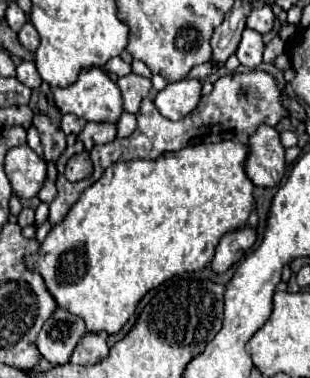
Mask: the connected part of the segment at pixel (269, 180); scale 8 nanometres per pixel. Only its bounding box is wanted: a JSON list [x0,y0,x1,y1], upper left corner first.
[247,125,285,187]

